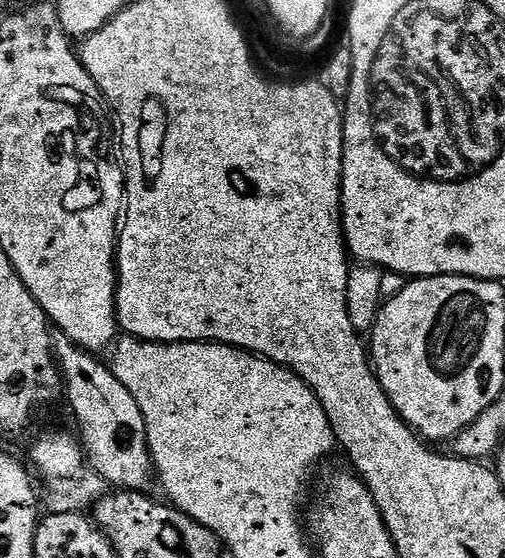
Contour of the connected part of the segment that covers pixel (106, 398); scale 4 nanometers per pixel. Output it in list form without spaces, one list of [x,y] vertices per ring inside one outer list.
[[[59,334],[57,338],[53,340],[54,345],[54,357],[58,360],[58,365],[62,373],[62,382],[64,384],[64,399],[70,402],[70,407],[74,410],[74,415],[78,418],[78,427],[82,430],[82,435],[80,434],[80,441],[84,446],[84,455],[88,460],[89,466],[93,468],[93,471],[97,473],[100,477],[104,478],[118,489],[125,489],[127,491],[140,491],[145,492],[147,490],[146,486],[149,485],[150,479],[152,483],[152,476],[155,474],[154,463],[150,457],[150,449],[148,443],[148,437],[146,436],[144,415],[140,411],[139,405],[136,403],[136,398],[116,379],[113,375],[111,368],[101,363],[99,356],[92,351],[86,351],[82,347],[76,346],[76,344],[66,335]]]

